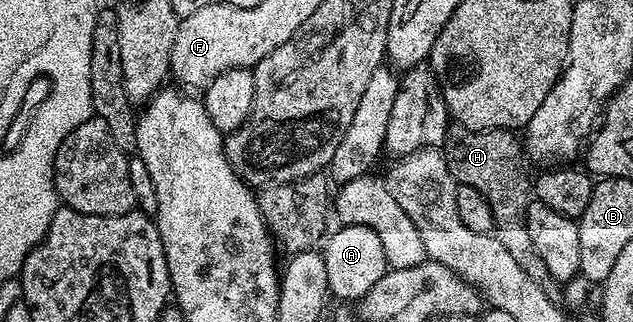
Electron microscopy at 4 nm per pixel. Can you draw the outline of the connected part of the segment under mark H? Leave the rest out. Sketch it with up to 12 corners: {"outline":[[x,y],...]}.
{"outline":[[452,123],[441,151],[459,184],[481,190],[493,235],[547,290],[527,229],[533,184],[510,131]]}

